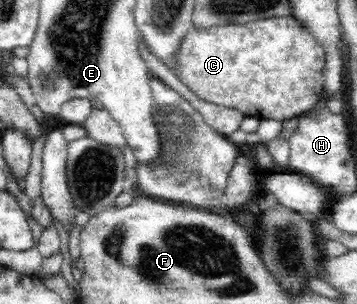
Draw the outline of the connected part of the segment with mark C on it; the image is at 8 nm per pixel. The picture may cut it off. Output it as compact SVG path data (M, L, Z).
M284 16L208 29L197 29L191 24L178 48L174 72L199 99L237 109L245 117L273 118L283 122L300 117L322 99L324 68L325 50L295 17Z

